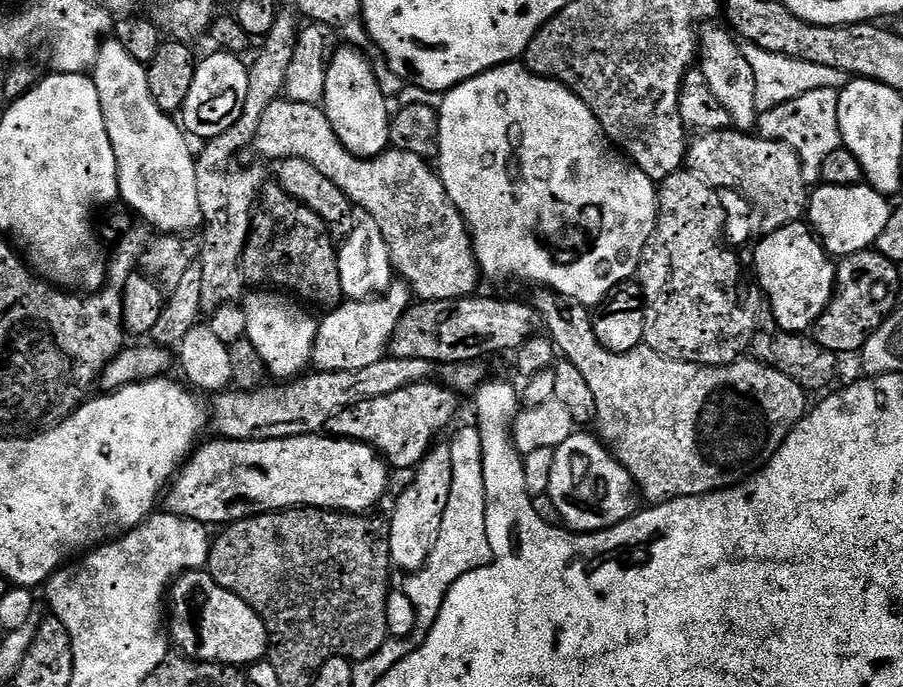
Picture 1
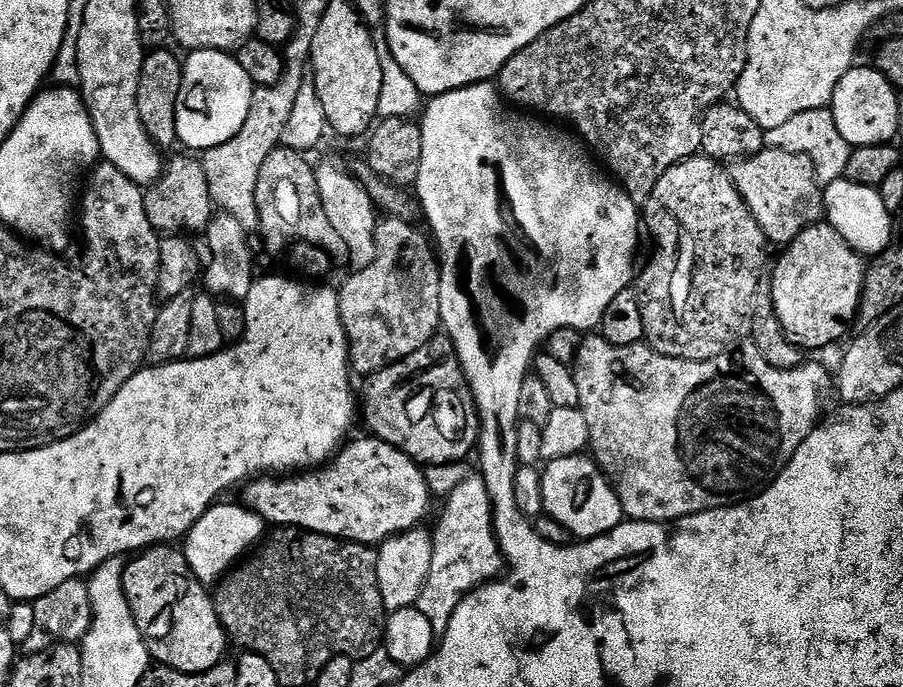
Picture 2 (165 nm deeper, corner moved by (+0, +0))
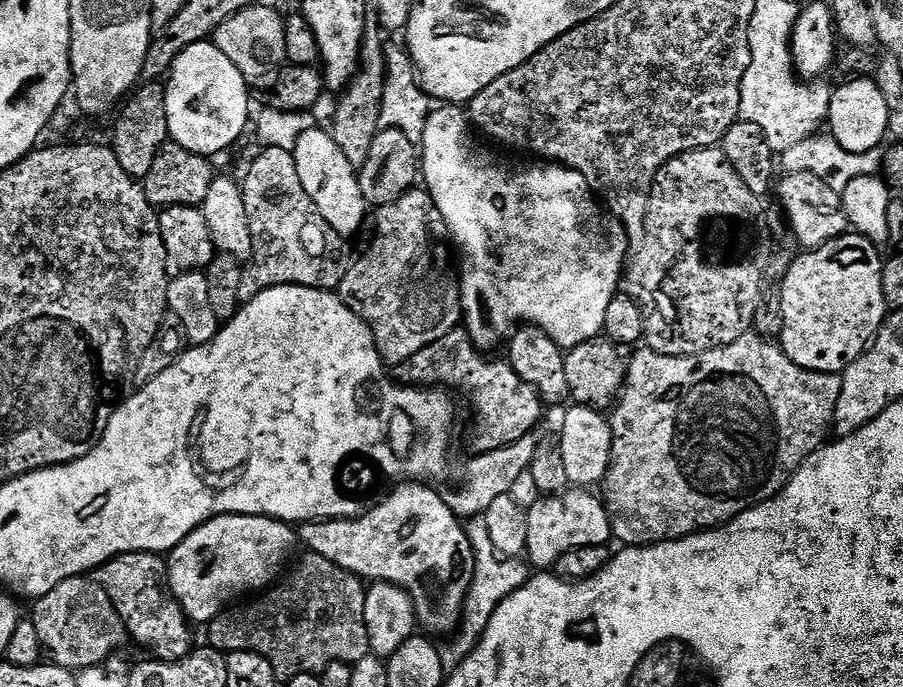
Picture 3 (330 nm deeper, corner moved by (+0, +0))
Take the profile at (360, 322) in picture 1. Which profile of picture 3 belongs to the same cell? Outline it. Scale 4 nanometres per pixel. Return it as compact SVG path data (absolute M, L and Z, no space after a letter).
M420 186L413 187L392 204L379 205L377 212L380 213L376 216L376 237L357 264L349 268L347 265L338 295L347 308L366 322L385 365L395 366L414 358L418 350L430 346L430 342L438 342L438 338L450 334L450 330L461 327L460 290L457 277L452 277L450 233L428 191Z

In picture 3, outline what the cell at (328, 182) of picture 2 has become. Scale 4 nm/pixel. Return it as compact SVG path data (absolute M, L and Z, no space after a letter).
M317 126L306 130L298 138L296 148L291 151L292 157L298 166L298 178L302 182L302 190L306 190L306 194L310 194L310 198L318 206L318 214L322 214L322 218L326 218L326 222L330 222L330 226L339 236L351 238L363 226L368 212L370 216L370 205L362 194L358 169L350 162L350 158L346 158L346 154L342 154L342 150L338 150L338 142L334 142L331 131L324 129L323 132L322 128Z

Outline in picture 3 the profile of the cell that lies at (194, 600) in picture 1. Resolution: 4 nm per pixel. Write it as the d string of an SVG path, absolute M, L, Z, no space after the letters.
M127 552L106 561L96 569L94 579L106 590L110 602L118 610L125 633L144 648L149 648L157 660L183 660L193 651L193 625L175 596L166 591L168 566L163 555L155 552Z

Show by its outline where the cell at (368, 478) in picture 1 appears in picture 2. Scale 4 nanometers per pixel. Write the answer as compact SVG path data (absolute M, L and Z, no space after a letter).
M367 438L368 440L349 439L336 453L334 459L319 470L304 470L299 474L288 474L277 478L265 474L243 485L243 507L256 512L272 526L305 528L308 532L317 532L323 536L334 536L337 540L350 540L354 544L371 544L379 546L389 536L398 536L423 525L428 516L428 507L434 503L429 492L421 465L402 450L390 446L385 440Z

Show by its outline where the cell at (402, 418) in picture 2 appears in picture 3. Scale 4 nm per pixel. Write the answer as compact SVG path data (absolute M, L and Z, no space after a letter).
M463 327L450 330L438 342L430 342L414 358L395 365L394 376L405 386L443 386L445 389L460 388L460 392L472 403L476 411L476 429L472 432L468 444L472 452L479 454L510 446L524 436L535 433L536 423L541 423L546 405L539 394L522 382L518 374L508 365L507 359L491 360L476 347Z

